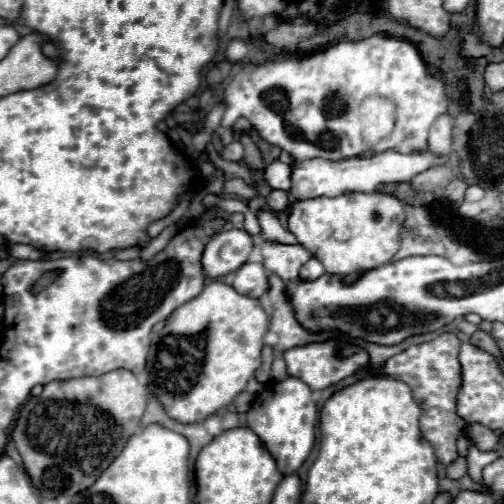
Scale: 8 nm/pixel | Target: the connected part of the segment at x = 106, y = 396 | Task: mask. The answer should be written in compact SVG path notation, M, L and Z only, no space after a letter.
M128 369L100 377L52 381L44 385L42 395L30 397L20 409L12 441L40 495L54 499L88 489L140 429L146 403L148 389Z

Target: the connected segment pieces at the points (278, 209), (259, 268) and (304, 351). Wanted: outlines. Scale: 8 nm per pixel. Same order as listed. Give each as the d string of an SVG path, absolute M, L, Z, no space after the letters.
M272 191L270 195L266 195L266 203L268 203L268 209L274 211L274 213L282 213L288 209L290 201L288 201L288 193L286 191Z
M244 263L236 275L232 287L248 297L262 297L268 291L268 275L262 263Z
M328 339L324 343L308 343L302 347L292 347L284 351L284 359L288 365L288 375L302 379L312 391L320 391L330 385L336 385L342 379L354 375L358 369L370 365L370 355L364 347L360 347L358 343L350 343L350 341L340 343L334 339Z

